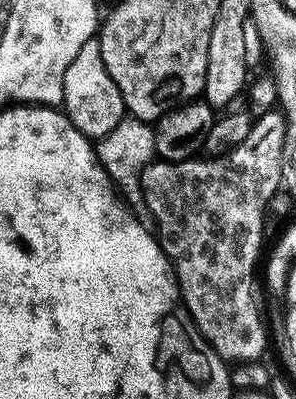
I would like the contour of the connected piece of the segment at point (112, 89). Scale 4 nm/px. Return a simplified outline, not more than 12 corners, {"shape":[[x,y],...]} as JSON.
{"shape":[[93,39],[66,67],[62,112],[90,139],[126,116]]}

